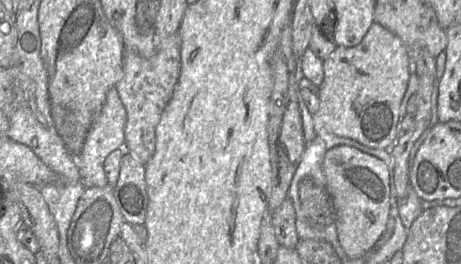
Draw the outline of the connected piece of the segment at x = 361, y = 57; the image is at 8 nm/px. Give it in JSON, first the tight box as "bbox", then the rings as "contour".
{"bbox":[312,22,412,149],"contour":[[[374,22],[362,41],[355,47],[337,46],[322,61],[324,79],[318,87],[319,108],[312,114],[317,137],[336,135],[357,141],[373,149],[389,149],[398,137],[400,105],[407,89],[412,60],[401,39],[390,30]]]}

